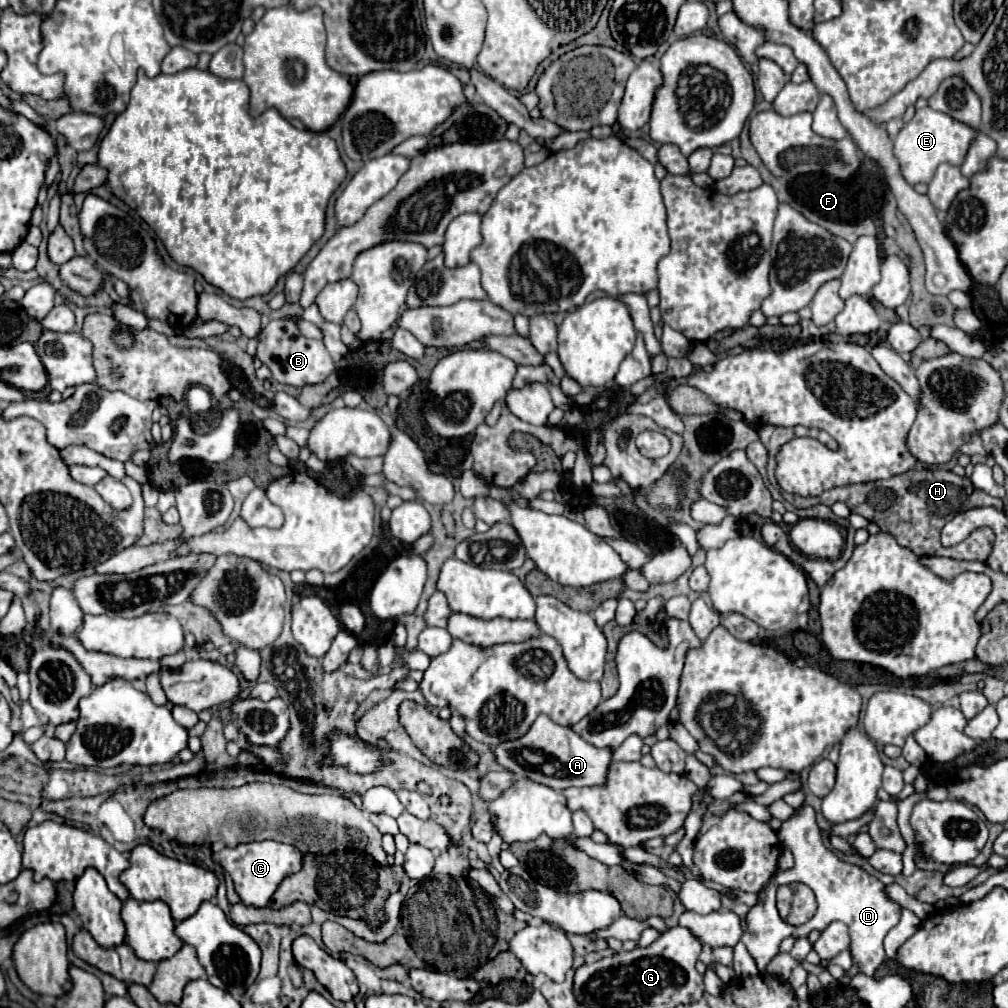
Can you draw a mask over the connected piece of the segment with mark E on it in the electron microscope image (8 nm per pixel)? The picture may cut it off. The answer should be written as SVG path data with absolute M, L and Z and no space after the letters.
M926 106L922 110L916 110L916 116L894 138L894 156L898 158L902 176L906 178L908 184L912 186L918 182L928 184L942 162L948 162L952 166L960 166L964 162L964 156L974 136L976 132L970 126Z

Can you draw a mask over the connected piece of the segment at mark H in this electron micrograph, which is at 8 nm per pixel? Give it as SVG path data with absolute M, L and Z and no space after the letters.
M920 468L920 470L904 472L900 476L892 476L888 480L832 488L832 490L822 492L816 498L784 494L784 500L792 502L796 508L810 508L816 504L832 506L834 502L844 502L852 512L864 516L868 522L878 524L882 532L892 534L900 546L912 550L914 554L948 556L948 558L956 558L956 560L976 560L976 562L986 562L986 558L990 556L992 544L994 544L994 532L982 530L982 532L976 532L976 536L974 534L968 536L958 546L944 548L940 544L940 530L944 528L944 522L948 522L960 510L982 508L982 506L992 506L996 510L1004 508L1000 498L984 494L984 490L972 488L970 478L966 478L966 476L960 478L954 472L948 472L944 468Z

